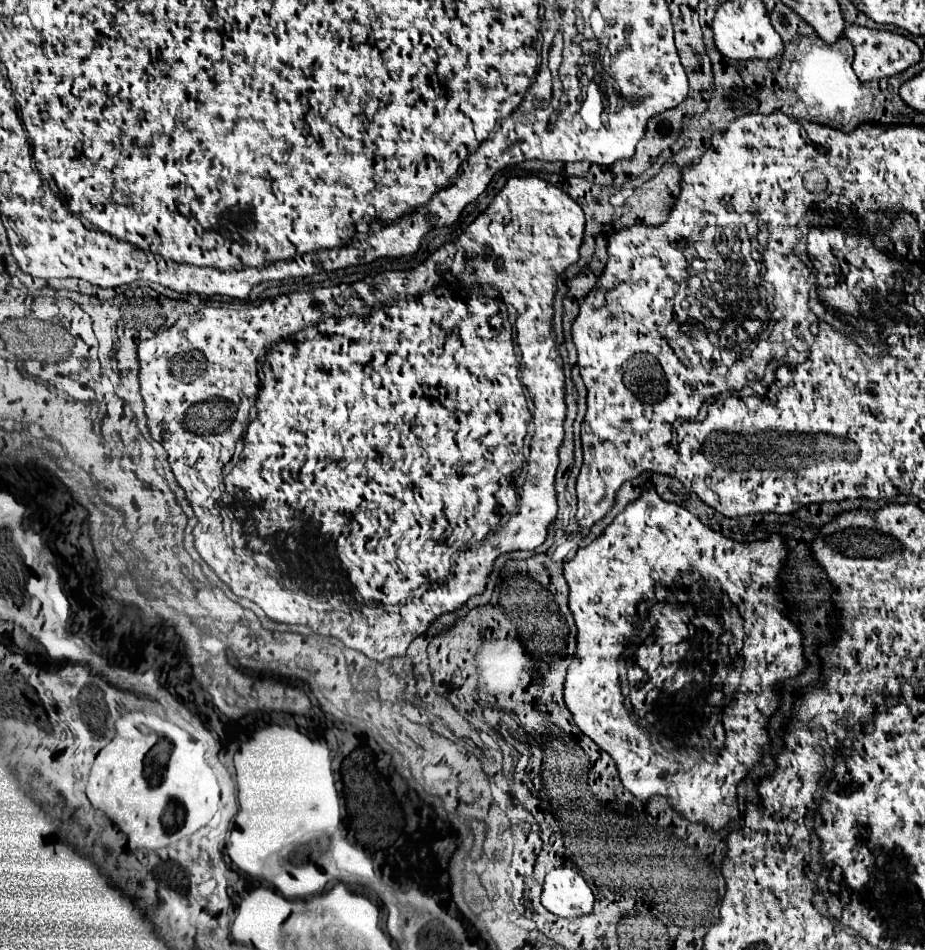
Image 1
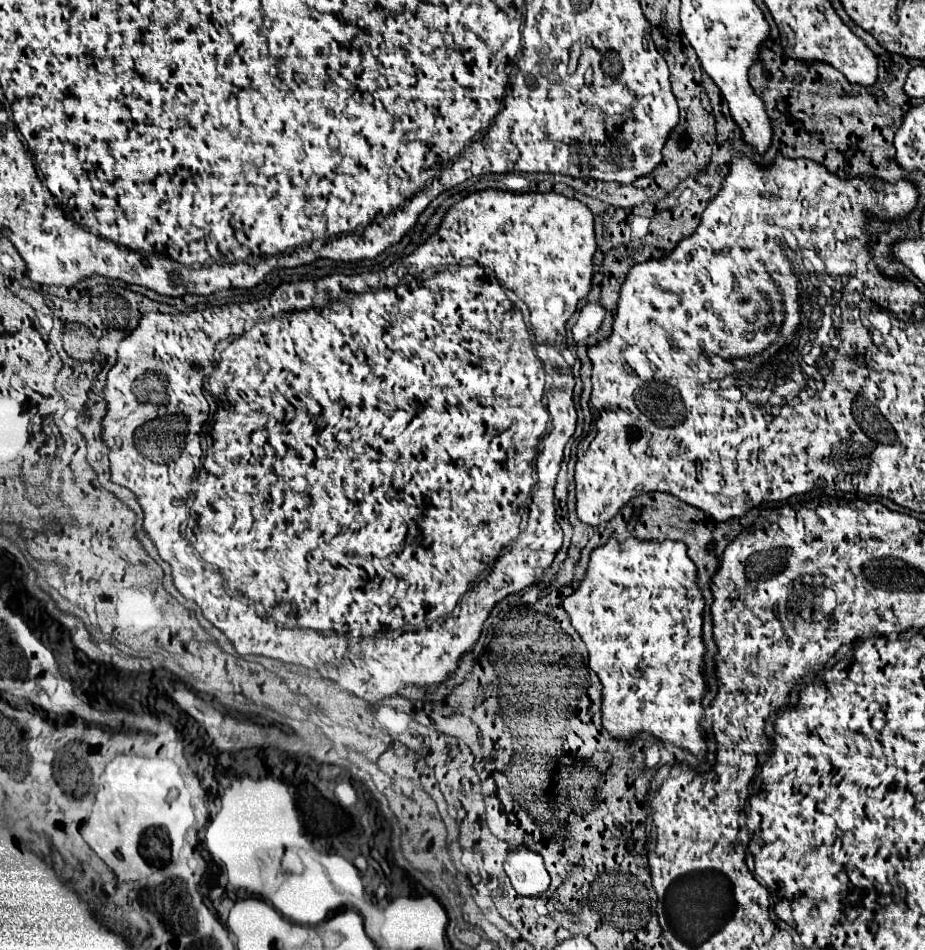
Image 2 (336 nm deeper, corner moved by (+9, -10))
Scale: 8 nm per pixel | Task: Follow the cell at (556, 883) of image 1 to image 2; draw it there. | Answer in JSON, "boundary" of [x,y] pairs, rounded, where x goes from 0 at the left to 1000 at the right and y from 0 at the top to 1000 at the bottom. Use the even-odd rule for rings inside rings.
{"boundary":[[[570,892],[555,894],[548,900],[544,915],[561,942],[585,942],[594,936],[594,919],[585,900]]]}

